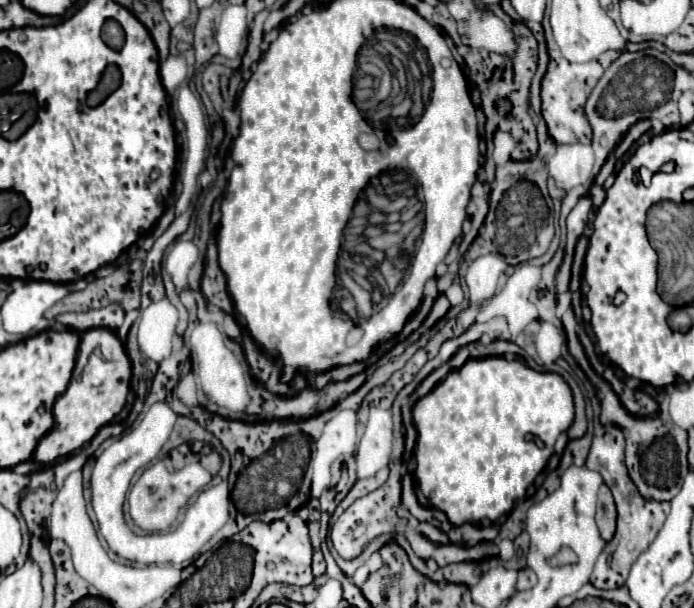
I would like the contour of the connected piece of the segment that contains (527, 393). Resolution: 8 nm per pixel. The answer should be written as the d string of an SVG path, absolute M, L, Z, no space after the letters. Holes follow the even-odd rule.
M482 358L482 360L468 360L462 368L458 370L452 370L444 382L440 382L430 394L422 396L414 410L412 410L412 420L414 420L414 428L418 432L418 438L416 438L416 480L418 480L418 486L422 490L422 494L430 500L430 504L438 510L442 510L450 524L454 526L462 526L464 522L472 522L472 524L478 524L482 520L488 520L488 522L498 522L500 518L504 518L516 504L516 500L522 500L528 486L534 482L534 478L542 472L542 468L546 466L548 458L552 456L552 444L556 442L556 438L566 432L572 422L574 422L574 402L572 402L572 392L568 388L568 384L564 382L562 376L558 374L552 374L552 372L536 372L532 368L528 368L524 362L520 360L514 360L514 362L508 362L504 358ZM538 444L544 444L544 448L540 448Z

